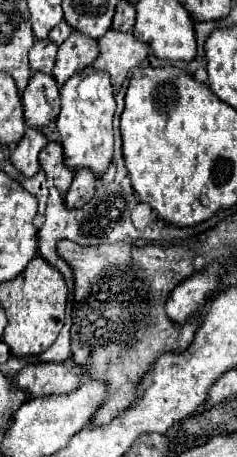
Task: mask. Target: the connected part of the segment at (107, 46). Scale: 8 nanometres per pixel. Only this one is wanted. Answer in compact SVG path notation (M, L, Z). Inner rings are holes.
M113 28L101 36L99 44L99 58L93 62L93 68L107 70L111 74L113 90L117 94L129 70L147 58L149 46L139 42L133 32L117 32Z

